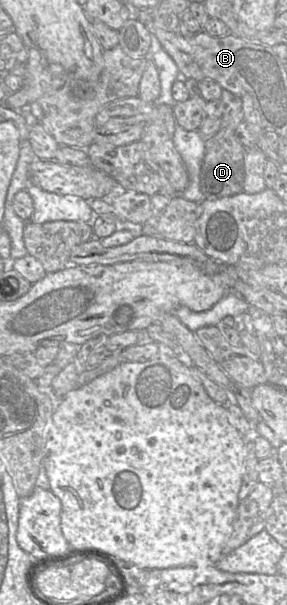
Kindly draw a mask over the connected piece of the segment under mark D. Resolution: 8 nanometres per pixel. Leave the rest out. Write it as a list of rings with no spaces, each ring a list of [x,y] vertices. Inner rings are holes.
[[[223,89],[221,99],[224,103],[224,112],[220,119],[221,128],[212,137],[205,139],[205,156],[200,172],[200,188],[205,199],[215,200],[243,192],[245,180],[244,159],[247,148],[236,136],[236,128],[244,121],[242,101],[231,92]],[[231,99],[235,102],[231,104]]]

